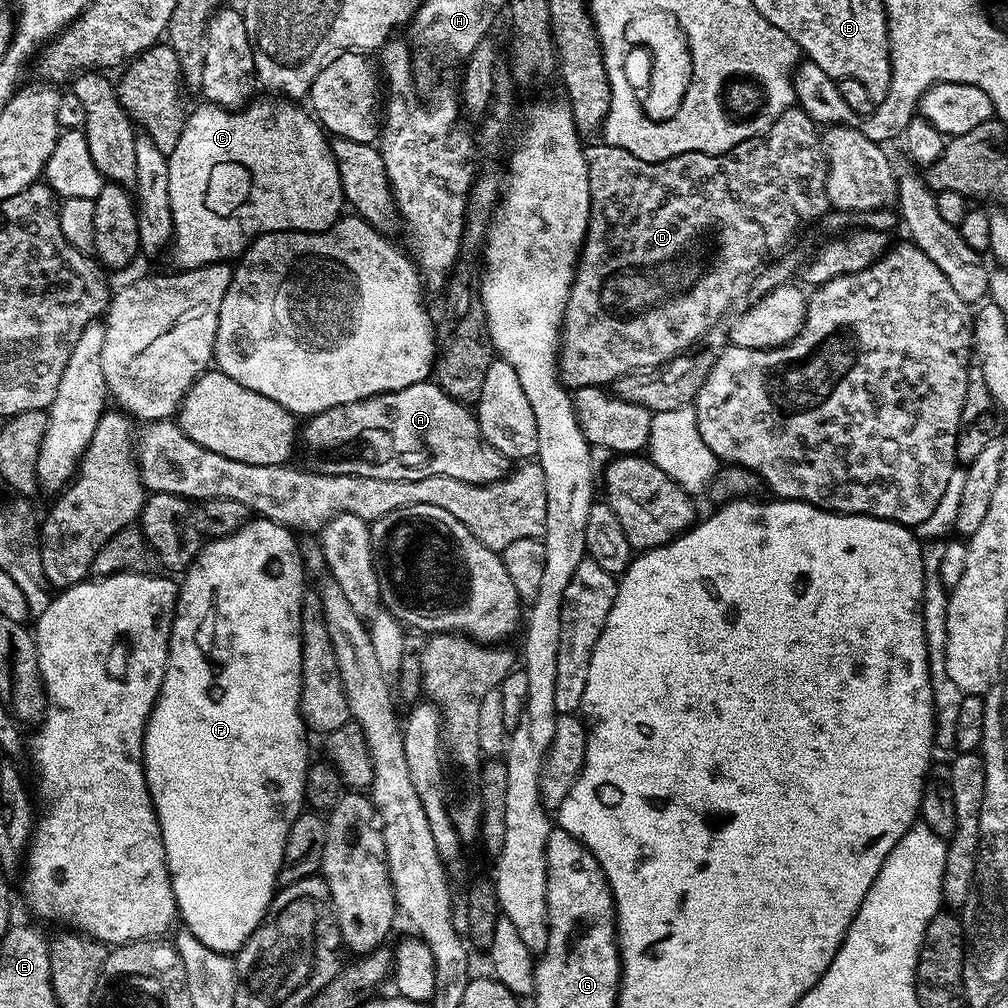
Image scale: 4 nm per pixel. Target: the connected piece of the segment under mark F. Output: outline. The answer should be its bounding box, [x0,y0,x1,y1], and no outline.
[144,518,310,954]

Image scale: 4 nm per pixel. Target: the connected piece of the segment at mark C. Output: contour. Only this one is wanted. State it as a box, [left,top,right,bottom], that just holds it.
[168,98,346,269]

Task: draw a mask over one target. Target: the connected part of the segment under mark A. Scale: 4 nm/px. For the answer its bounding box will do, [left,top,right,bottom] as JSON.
[298,382,484,484]

